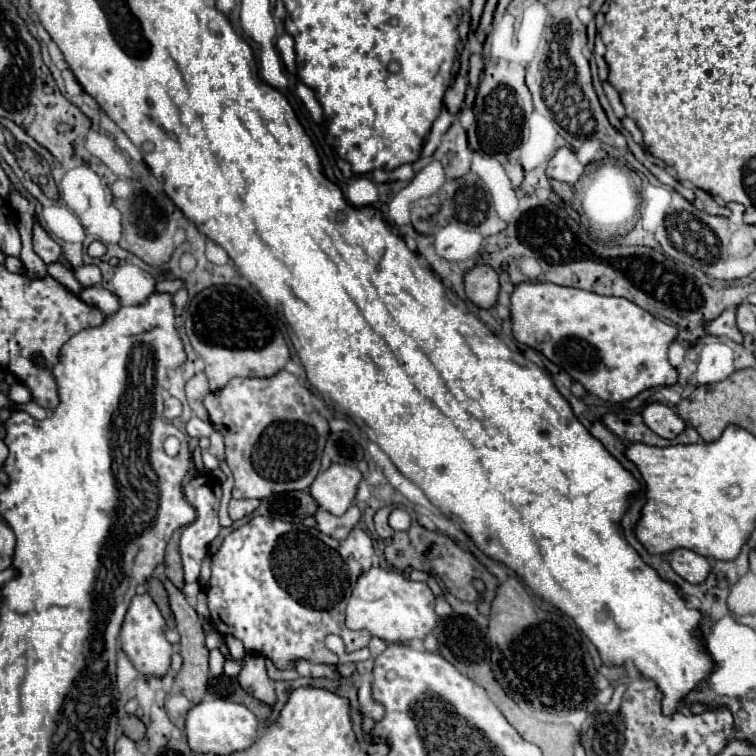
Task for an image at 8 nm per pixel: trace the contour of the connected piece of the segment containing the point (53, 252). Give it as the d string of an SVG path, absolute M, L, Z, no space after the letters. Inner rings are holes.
M35 223L33 227L33 249L47 265L57 263L63 257L61 247L47 235L47 231L39 223Z

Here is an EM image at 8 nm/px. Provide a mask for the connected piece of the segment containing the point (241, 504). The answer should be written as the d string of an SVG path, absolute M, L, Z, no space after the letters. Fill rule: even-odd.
M231 499L229 503L229 517L235 519L243 519L247 515L251 515L255 509L259 507L259 499Z

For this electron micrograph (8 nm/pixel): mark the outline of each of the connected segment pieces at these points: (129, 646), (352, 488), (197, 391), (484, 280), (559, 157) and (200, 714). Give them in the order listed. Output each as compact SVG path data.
M145 593L145 595L137 595L131 601L131 607L125 615L123 621L123 629L121 629L121 649L129 655L131 663L135 665L135 669L141 675L153 675L153 677L161 677L169 665L171 665L171 643L165 639L165 619L159 613L155 601Z
M331 465L327 471L321 471L317 475L317 479L313 481L313 485L309 487L309 493L311 497L317 501L317 505L333 515L343 515L349 505L353 503L355 499L355 493L357 493L357 485L359 481L363 479L361 471L357 467L351 467L351 465Z
M197 373L193 379L189 379L185 391L187 391L187 401L189 401L191 409L193 409L193 413L195 413L199 419L209 421L207 409L203 407L203 397L205 397L207 393L211 393L211 391L209 391L209 385L207 385L205 373Z
M477 265L465 275L467 297L481 309L491 309L499 297L499 279L493 267Z
M561 147L547 165L547 177L561 183L573 185L581 175L583 175L583 165L577 161L575 153L567 147Z
M206 694L201 703L197 703L187 713L185 733L189 739L189 747L197 753L213 753L213 755L229 755L235 751L247 749L255 743L259 735L259 721L257 717L241 703L233 703L229 699Z

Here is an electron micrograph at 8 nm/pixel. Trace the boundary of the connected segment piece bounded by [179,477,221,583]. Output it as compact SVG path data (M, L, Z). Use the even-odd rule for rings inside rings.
M193 477L187 485L185 485L185 497L187 501L195 507L197 511L197 517L191 525L187 525L183 529L180 537L180 556L182 561L182 566L184 570L184 581L185 583L193 583L199 579L199 571L201 571L201 563L207 555L207 549L209 549L209 543L217 537L221 525L219 525L219 517L217 517L217 511L219 511L219 499L215 497L213 489L207 485L205 479L201 477Z

